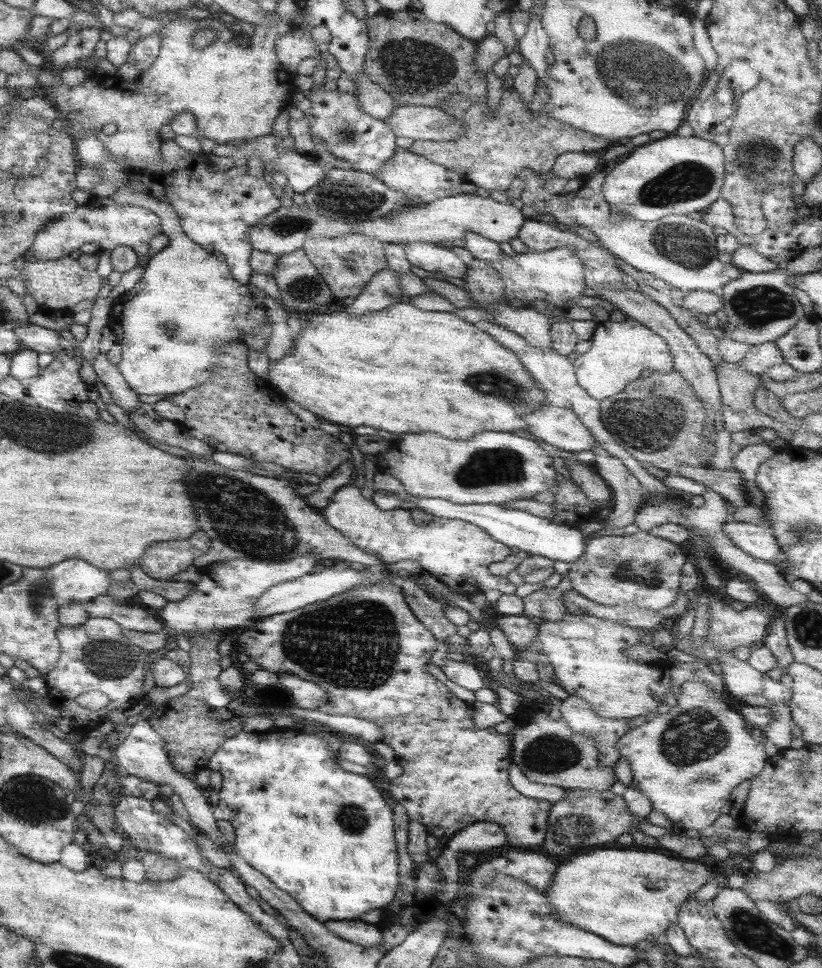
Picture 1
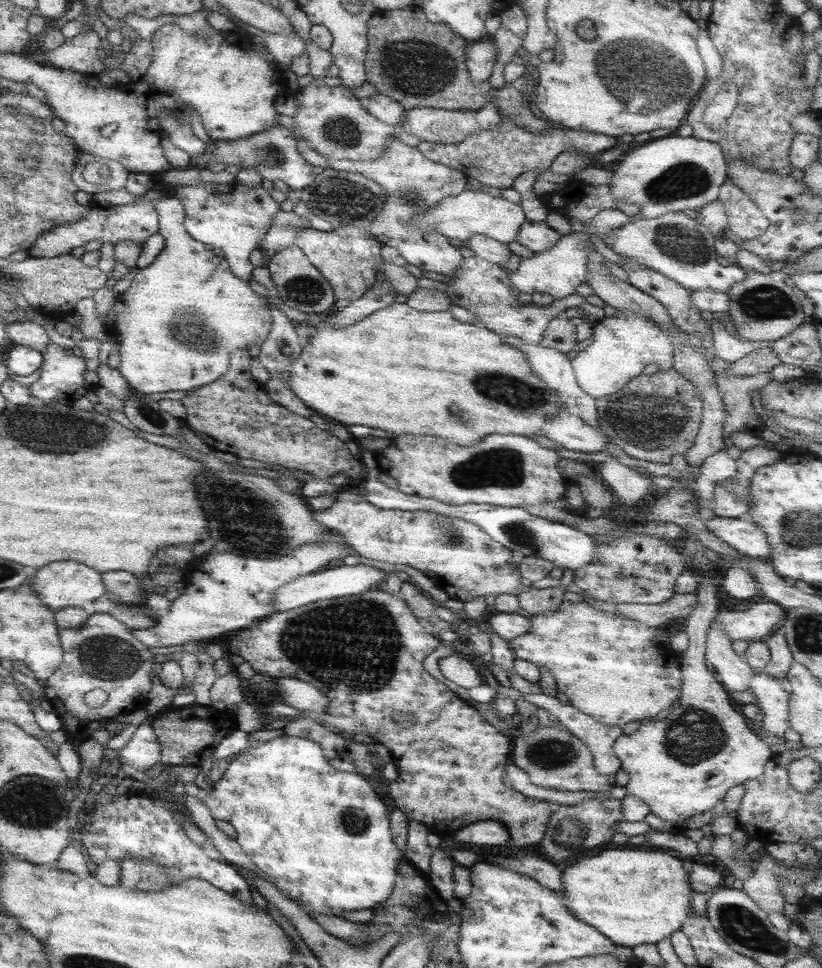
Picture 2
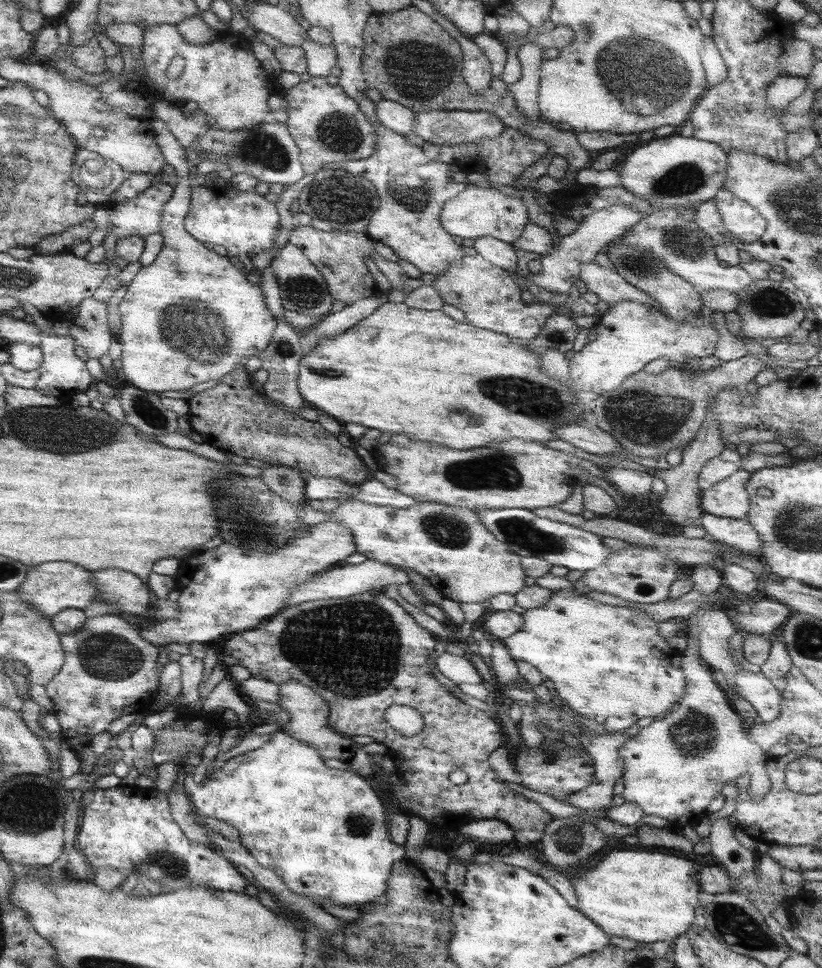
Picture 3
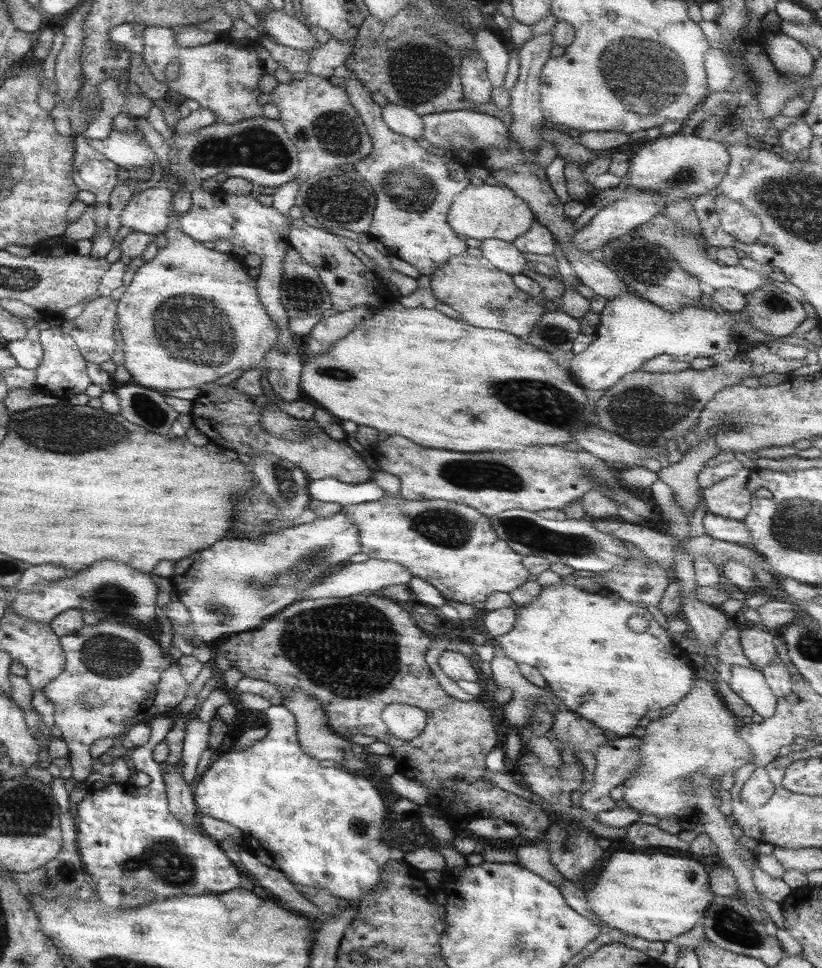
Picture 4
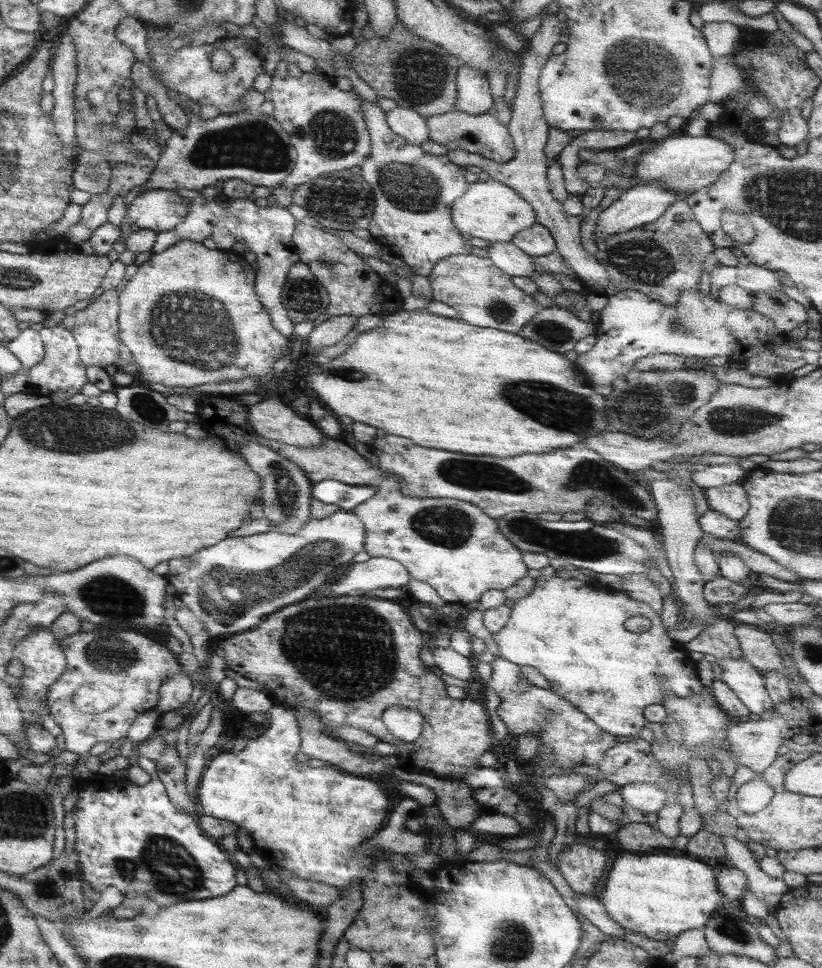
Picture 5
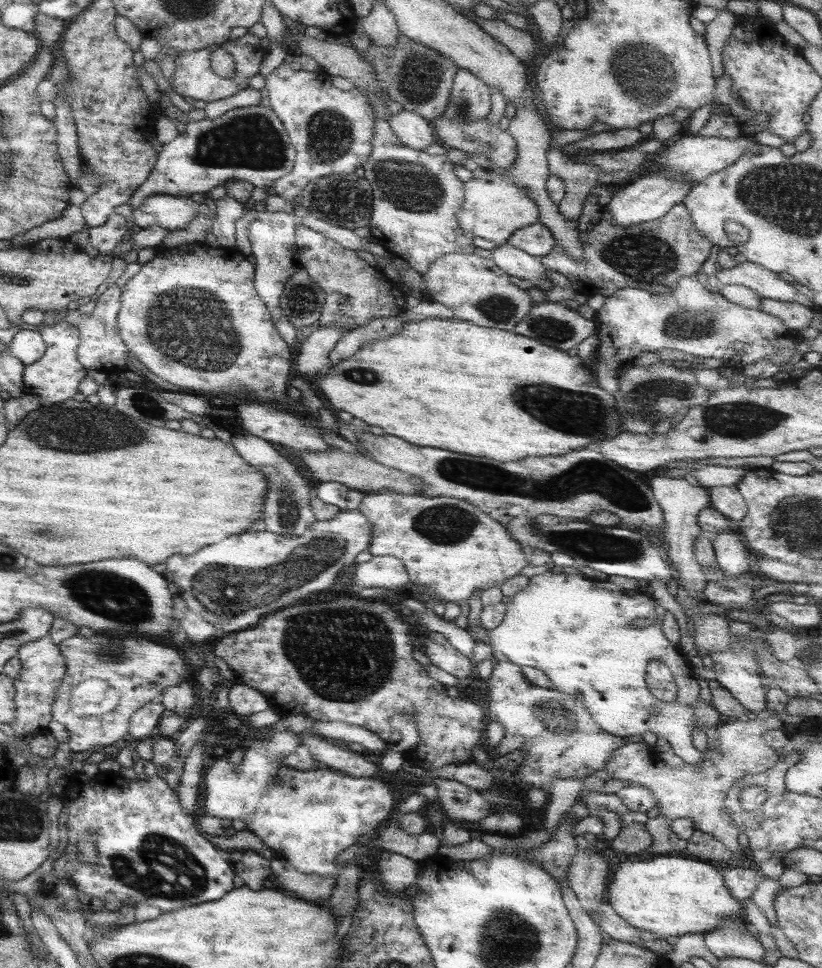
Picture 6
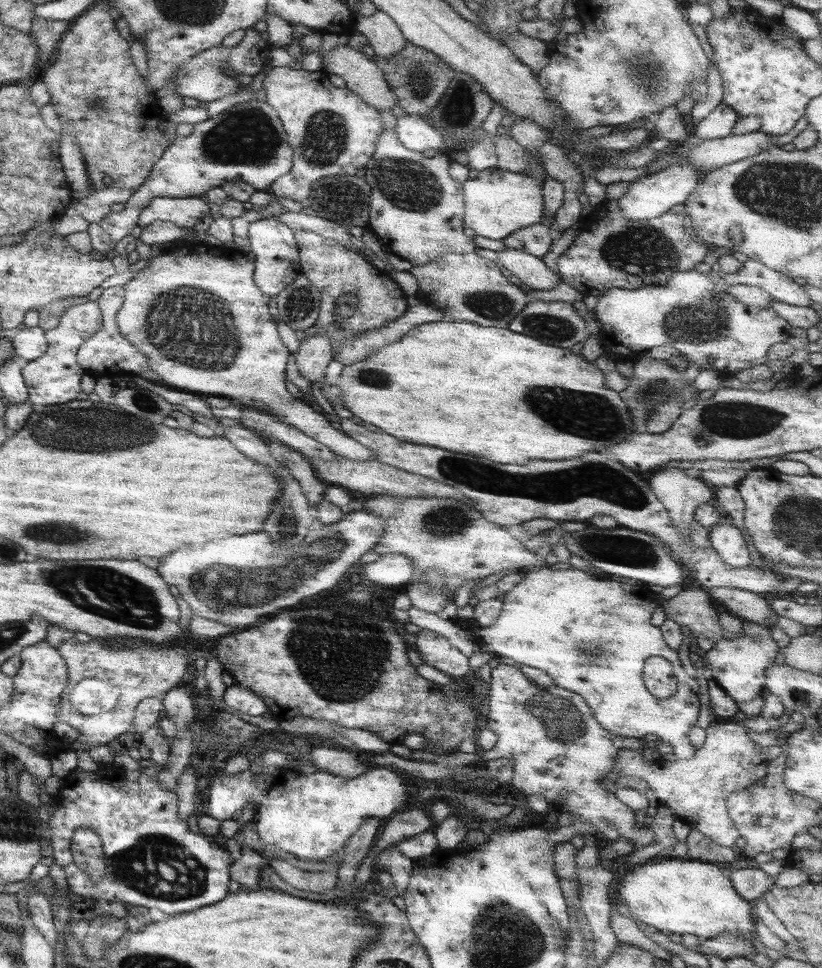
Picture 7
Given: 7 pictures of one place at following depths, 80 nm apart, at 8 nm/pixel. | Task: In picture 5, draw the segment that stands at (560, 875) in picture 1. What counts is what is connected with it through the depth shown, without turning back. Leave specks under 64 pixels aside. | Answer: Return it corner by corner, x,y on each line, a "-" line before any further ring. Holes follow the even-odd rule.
625,852
619,855
609,871
607,881
597,898
604,906
611,920
622,926
627,932
641,934
651,940
672,939
693,928
703,927
712,914
722,908
724,903
738,902
748,892
746,876
736,868
723,864
714,869
701,860
670,855
633,855

